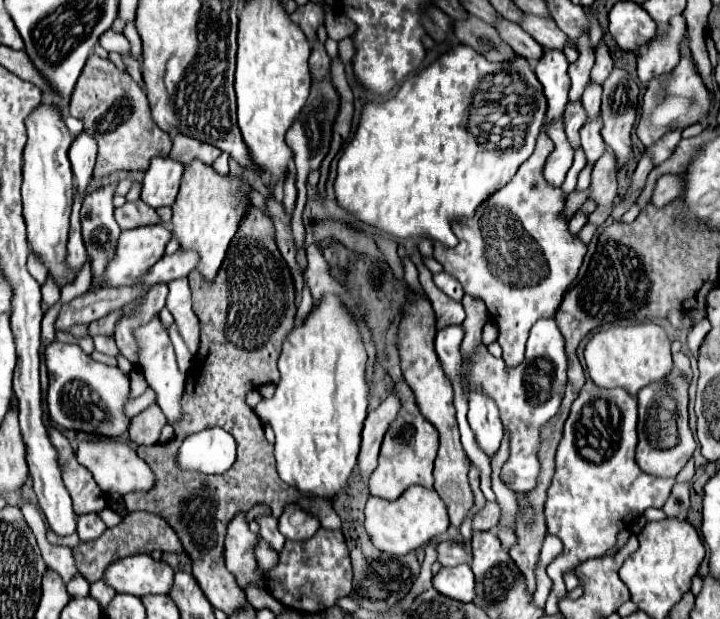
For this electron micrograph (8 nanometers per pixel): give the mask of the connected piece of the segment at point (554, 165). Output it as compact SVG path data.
M559 121L557 125L553 125L551 129L547 129L549 139L553 141L555 149L549 155L545 169L543 169L543 177L547 181L547 185L551 187L559 187L565 179L565 173L569 171L571 163L573 163L573 151L565 139L565 131L563 131L563 121Z

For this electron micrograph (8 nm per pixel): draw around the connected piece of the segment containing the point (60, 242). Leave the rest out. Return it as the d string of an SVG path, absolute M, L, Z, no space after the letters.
M41 103L29 117L27 117L27 135L29 141L25 145L25 165L23 165L23 217L27 223L27 241L31 245L31 251L39 257L39 261L47 267L47 273L53 277L57 287L65 287L75 281L79 269L71 269L67 265L67 233L69 233L69 215L71 215L71 203L73 203L73 173L71 163L67 157L67 149L73 143L73 137L69 135L61 113L47 103Z

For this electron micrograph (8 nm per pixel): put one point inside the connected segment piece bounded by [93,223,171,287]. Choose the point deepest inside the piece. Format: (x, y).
(138, 249)

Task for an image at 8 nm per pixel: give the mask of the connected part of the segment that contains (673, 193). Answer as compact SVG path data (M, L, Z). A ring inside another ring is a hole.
M663 175L657 179L657 185L653 189L653 195L651 195L651 203L655 207L665 207L671 199L679 197L681 193L681 177L677 175Z

